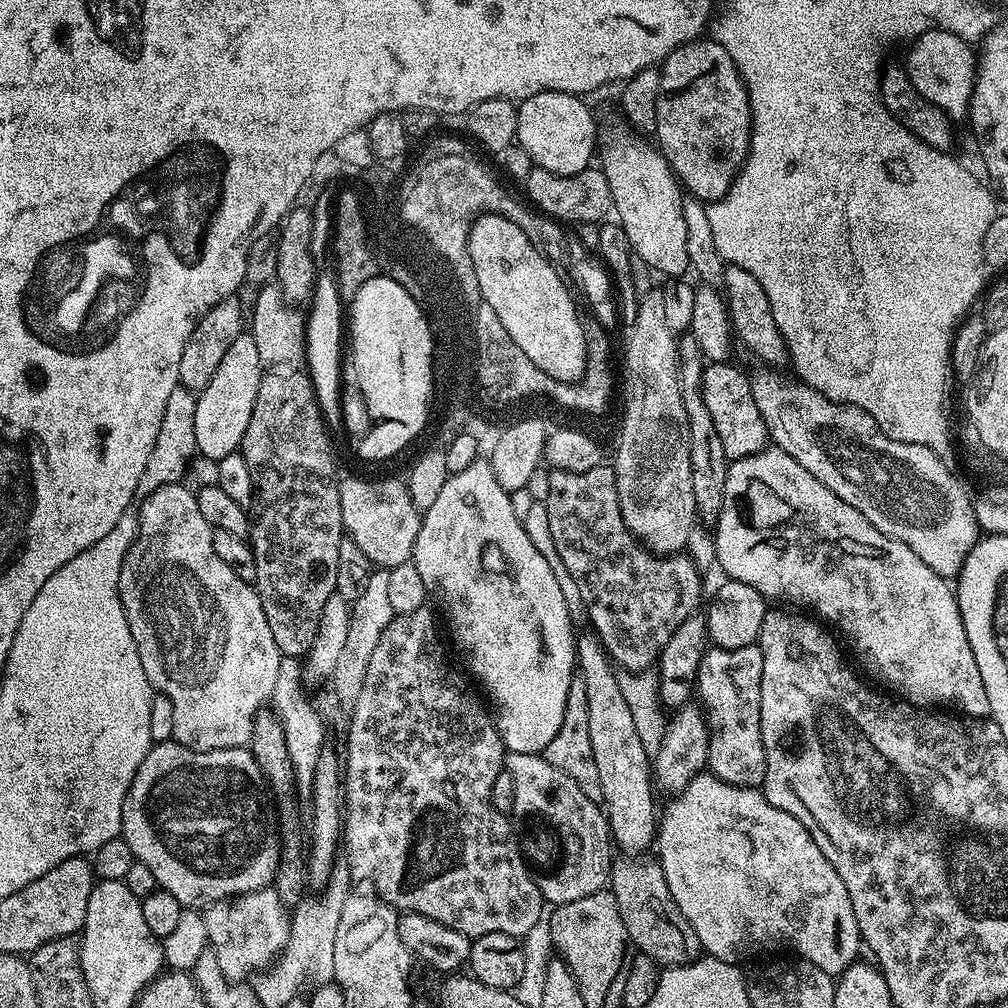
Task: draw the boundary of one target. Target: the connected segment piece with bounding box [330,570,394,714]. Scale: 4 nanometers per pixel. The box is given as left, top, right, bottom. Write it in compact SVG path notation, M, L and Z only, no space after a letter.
M373 570L370 582L366 582L366 590L362 598L351 601L352 617L348 623L346 646L338 657L338 666L330 678L330 685L336 691L336 698L348 714L356 711L358 694L362 694L362 682L366 682L366 666L370 666L370 654L374 654L374 646L378 646L378 638L382 638L382 630L390 626L394 615L388 596L390 578L387 571Z

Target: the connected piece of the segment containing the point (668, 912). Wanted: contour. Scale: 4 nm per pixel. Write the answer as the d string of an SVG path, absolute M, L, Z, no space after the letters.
M624 854L612 862L610 891L618 902L618 914L622 916L628 939L641 955L650 957L658 966L691 964L702 954L698 936L678 910L678 902L674 902L674 894L666 886L666 874L660 863L644 859L648 858Z

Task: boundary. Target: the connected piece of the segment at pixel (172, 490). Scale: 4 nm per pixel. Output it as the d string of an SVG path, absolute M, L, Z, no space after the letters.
M183 483L163 484L162 487L156 488L154 491L147 493L139 501L140 512L136 516L136 540L130 546L130 550L126 554L126 558L122 562L122 574L118 574L118 590L120 591L120 601L124 607L126 614L126 622L130 626L130 634L134 638L134 646L138 646L138 658L142 658L142 670L146 670L146 678L152 684L156 692L166 694L166 698L170 698L170 703L174 706L174 734L173 740L177 740L182 746L186 746L190 750L198 750L199 752L209 752L210 750L226 750L227 748L243 748L252 739L252 727L256 721L257 714L271 701L272 691L274 690L274 682L277 681L278 664L281 658L278 650L278 642L274 642L274 633L270 630L270 622L266 622L266 610L262 610L262 602L260 595L256 593L255 587L249 581L238 578L238 574L234 574L234 570L230 570L230 566L226 566L226 562L222 562L222 558L218 558L218 554L214 554L214 538L212 537L212 527L210 522L206 522L206 518L202 518L202 510L196 501L196 492L193 489L183 488Z

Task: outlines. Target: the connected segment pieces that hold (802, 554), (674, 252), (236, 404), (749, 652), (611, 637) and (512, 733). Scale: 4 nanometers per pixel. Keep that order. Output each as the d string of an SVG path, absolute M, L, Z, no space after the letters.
M765 446L758 454L729 463L726 474L726 490L722 498L722 510L718 522L714 526L714 539L716 562L719 571L724 571L723 575L727 579L746 582L750 586L754 586L754 590L758 590L769 601L785 600L788 603L785 605L788 606L801 604L804 608L813 608L817 612L813 613L821 621L827 622L829 625L837 624L852 639L852 648L856 651L861 666L877 680L877 682L875 681L877 685L885 684L885 686L880 686L887 689L889 693L895 694L899 699L907 700L909 704L922 708L931 709L933 706L944 706L940 704L953 704L956 707L953 709L959 710L964 716L984 718L989 715L990 698L986 698L986 686L982 682L978 662L974 662L974 650L970 650L970 642L966 638L966 626L962 626L962 614L958 610L953 585L945 577L930 570L930 566L926 566L926 562L922 562L922 558L918 558L918 554L914 554L914 550L910 550L910 546L882 534L866 517L858 514L858 510L854 510L854 506L842 502L842 498L838 498L838 494L834 494L834 490L826 490L826 486L822 486L822 482L818 482L818 478L809 476L803 468L798 468L794 461L788 459L786 453Z
M620 124L610 125L598 136L598 164L606 174L606 182L612 184L615 219L626 230L634 255L642 258L653 273L672 276L668 278L683 277L690 265L686 254L682 185L655 143L647 144L643 135Z
M251 331L241 332L238 338L234 338L230 350L222 357L214 378L210 378L210 386L206 386L198 393L196 409L194 410L194 438L196 439L197 453L205 456L209 462L215 462L226 458L226 454L237 451L246 434L246 426L250 426L250 414L254 410L254 398L258 398L258 386L262 369L258 358L258 346L254 343Z
M759 643L726 650L709 647L701 659L694 681L694 696L708 721L707 771L722 782L760 788L766 774L762 746L762 650Z
M611 463L585 472L552 470L549 480L550 494L543 504L546 514L550 514L550 534L562 566L578 582L591 631L600 639L612 664L621 664L625 673L651 669L674 630L686 618L697 615L702 573L691 556L658 556L632 535L619 509Z
M477 458L473 464L470 466L466 466L466 470L462 470L461 472L454 472L449 475L448 481L446 482L446 486L442 486L442 491L438 494L438 499L435 500L434 506L430 506L429 508L423 509L422 519L420 521L420 529L418 530L418 538L414 542L414 550L412 551L411 563L416 564L418 566L418 575L422 578L422 582L426 582L426 590L428 591L429 597L434 601L437 600L440 603L439 611L442 613L444 611L444 616L448 619L448 632L452 635L452 640L457 644L458 647L464 651L464 656L468 659L468 668L467 671L477 676L478 679L484 683L484 692L483 695L487 697L489 696L492 699L491 707L494 709L496 707L495 712L495 722L496 729L498 730L498 734L502 738L502 742L504 743L505 749L508 752L517 752L518 754L540 754L543 753L545 746L550 742L550 738L554 738L554 734L558 734L558 726L562 726L562 714L566 714L566 694L570 694L570 678L572 677L573 672L577 671L578 665L576 663L576 638L577 633L575 631L572 632L572 628L574 628L574 621L571 620L568 616L568 611L566 610L566 598L562 598L562 589L558 586L558 581L554 579L554 570L550 570L550 565L546 563L546 558L542 558L542 554L538 554L538 549L534 546L534 542L530 542L530 537L526 535L526 530L524 529L524 521L522 519L521 513L516 512L516 508L512 505L513 497L507 492L505 488L502 486L498 486L498 478L494 478L494 470L492 469L491 463L487 459Z

